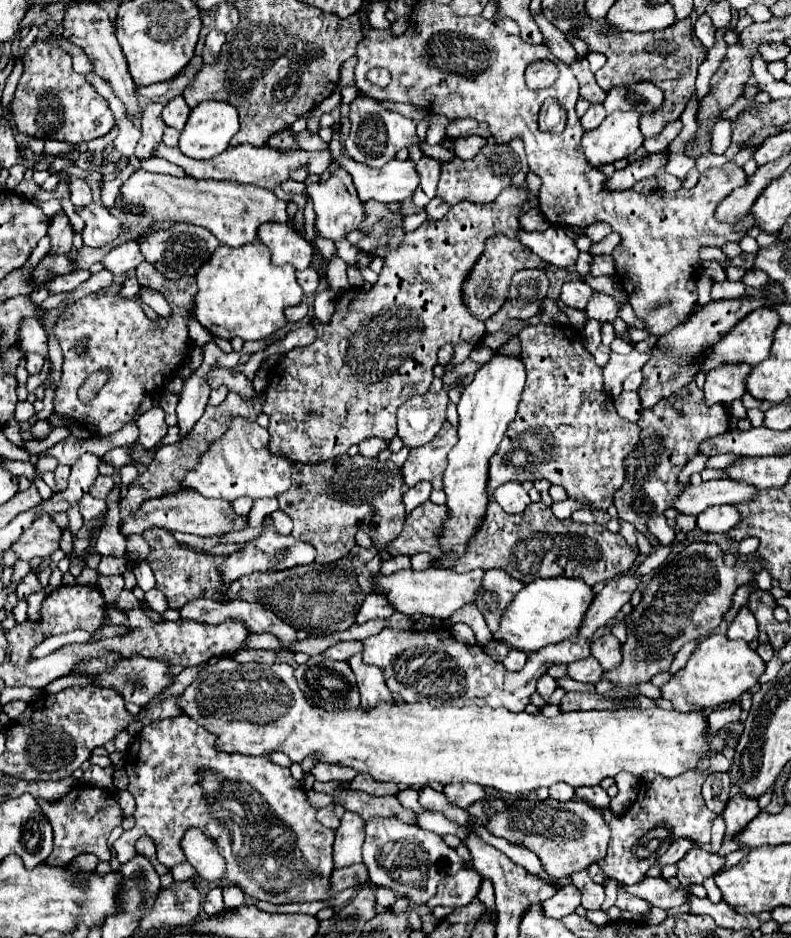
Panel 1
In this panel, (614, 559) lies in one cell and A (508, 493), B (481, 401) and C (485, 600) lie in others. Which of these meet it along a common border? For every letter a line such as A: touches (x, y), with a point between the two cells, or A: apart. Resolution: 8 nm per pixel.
A: touches (508, 512)
B: touches (473, 535)
C: touches (506, 573)

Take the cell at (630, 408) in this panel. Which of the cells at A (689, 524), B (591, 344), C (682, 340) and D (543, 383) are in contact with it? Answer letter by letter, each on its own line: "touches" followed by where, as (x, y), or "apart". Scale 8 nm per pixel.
A: apart
B: apart
C: touches (640, 400)
D: touches (621, 415)

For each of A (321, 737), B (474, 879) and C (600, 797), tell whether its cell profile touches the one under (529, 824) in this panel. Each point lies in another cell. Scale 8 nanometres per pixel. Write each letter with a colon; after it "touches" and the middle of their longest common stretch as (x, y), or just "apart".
A: touches (522, 795)
B: apart
C: touches (589, 802)

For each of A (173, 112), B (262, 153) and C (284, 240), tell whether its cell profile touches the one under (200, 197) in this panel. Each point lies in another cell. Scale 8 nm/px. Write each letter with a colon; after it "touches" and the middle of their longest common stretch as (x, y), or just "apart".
A: apart
B: touches (229, 181)
C: touches (273, 221)

